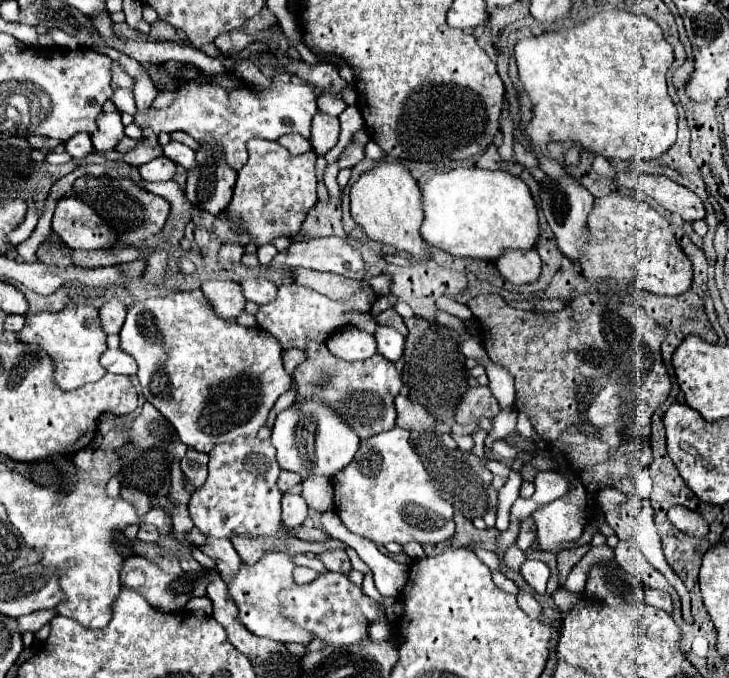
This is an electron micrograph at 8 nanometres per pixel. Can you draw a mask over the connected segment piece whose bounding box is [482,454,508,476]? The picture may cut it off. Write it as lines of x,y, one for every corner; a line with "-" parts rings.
486,454
482,456
482,460
484,460
484,466
492,472
492,474
500,474
500,476
508,476
508,468
502,464
502,462
498,462
498,460
490,460

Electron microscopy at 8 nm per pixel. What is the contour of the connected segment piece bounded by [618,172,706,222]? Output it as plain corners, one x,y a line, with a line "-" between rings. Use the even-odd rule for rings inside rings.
628,172
628,174
620,174
618,182
654,198
662,208
678,214
684,222
702,220
706,214
702,200
694,192
690,192
688,188
682,188
680,184
674,184
666,176

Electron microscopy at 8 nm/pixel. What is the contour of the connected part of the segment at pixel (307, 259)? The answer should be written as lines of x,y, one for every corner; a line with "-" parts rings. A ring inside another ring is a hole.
338,236
316,238
308,242
292,242
288,250
276,254
274,266
312,268
358,280
366,274
366,266
360,252

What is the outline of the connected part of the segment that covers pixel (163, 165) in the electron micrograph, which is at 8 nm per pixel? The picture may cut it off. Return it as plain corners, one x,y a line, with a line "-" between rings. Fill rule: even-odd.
158,156
142,164
140,174
148,182
166,182
166,180
172,180
172,176
176,174
176,164
166,156

